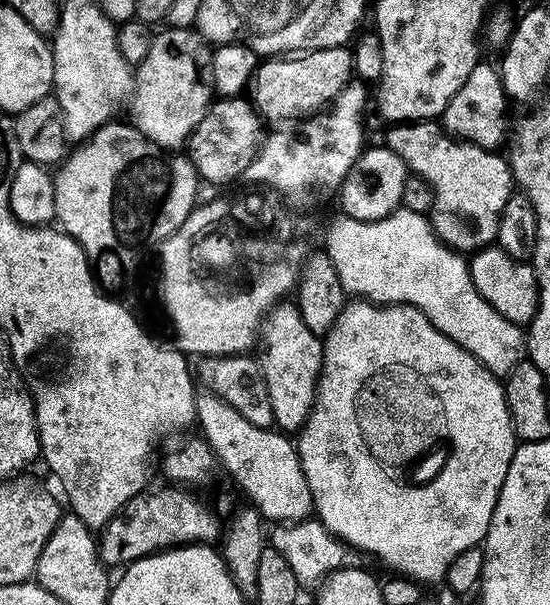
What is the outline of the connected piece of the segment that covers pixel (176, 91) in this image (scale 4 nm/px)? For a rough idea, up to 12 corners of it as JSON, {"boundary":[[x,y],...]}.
{"boundary":[[163,27],[134,70],[135,128],[168,151],[216,96],[212,46]]}

